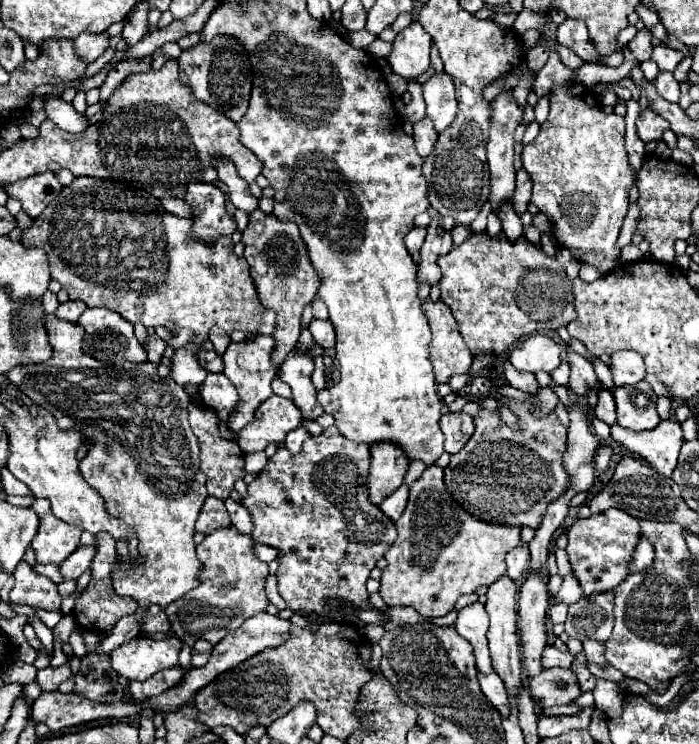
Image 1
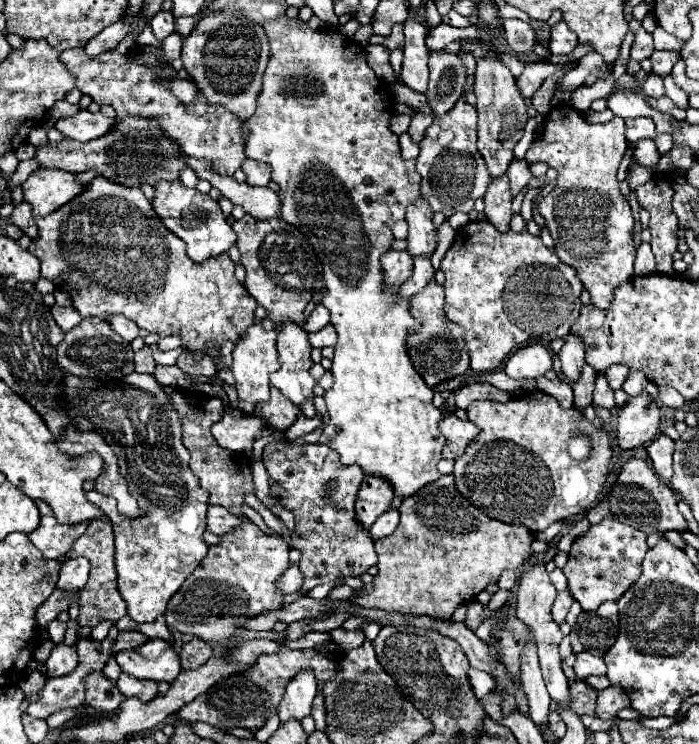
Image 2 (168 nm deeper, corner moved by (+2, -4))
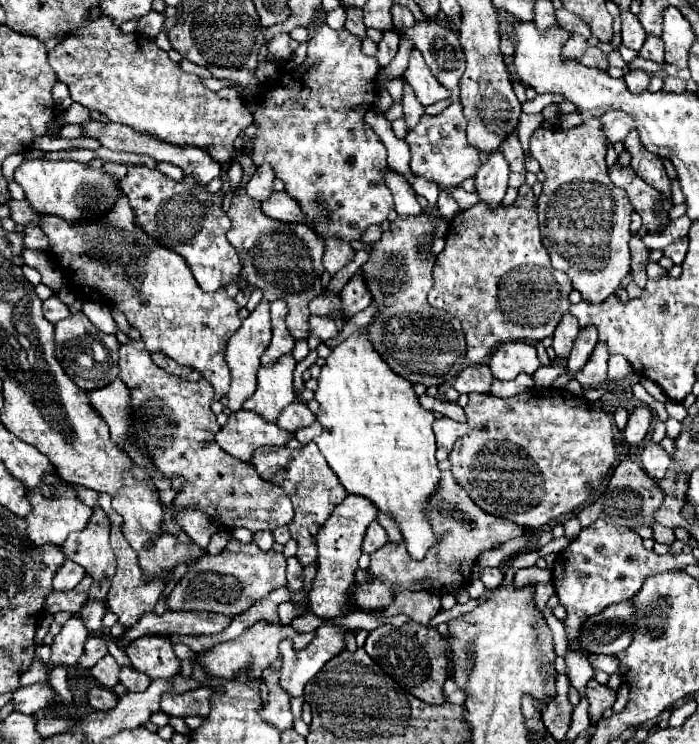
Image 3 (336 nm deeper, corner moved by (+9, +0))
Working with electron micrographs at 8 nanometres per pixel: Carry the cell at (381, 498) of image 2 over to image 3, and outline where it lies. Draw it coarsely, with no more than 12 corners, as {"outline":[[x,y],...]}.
{"outline":[[348,495],[318,531],[308,593],[322,619],[350,613],[366,527],[378,511]]}

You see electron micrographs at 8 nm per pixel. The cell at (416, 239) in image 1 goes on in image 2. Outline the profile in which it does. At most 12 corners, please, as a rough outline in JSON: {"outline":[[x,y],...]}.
{"outline":[[387,251],[381,265],[387,291],[397,291],[413,273],[407,251]]}

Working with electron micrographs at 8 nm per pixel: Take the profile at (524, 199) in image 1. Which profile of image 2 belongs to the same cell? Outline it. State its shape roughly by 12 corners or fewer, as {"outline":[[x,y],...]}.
{"outline":[[513,159],[507,169],[513,195],[533,177],[525,159]]}

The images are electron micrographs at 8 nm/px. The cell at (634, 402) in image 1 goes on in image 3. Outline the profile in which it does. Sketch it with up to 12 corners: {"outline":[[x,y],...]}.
{"outline":[[634,407],[622,431],[630,445],[646,437],[650,407]]}

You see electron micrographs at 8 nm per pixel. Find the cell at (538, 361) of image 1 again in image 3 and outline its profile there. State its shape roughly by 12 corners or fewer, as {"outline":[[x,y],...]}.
{"outline":[[532,343],[496,347],[488,367],[508,381],[540,367]]}

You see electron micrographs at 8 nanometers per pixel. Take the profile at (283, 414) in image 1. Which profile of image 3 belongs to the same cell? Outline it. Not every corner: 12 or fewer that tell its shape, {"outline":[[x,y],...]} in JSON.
{"outline":[[292,355],[260,367],[244,409],[276,423],[294,401]]}

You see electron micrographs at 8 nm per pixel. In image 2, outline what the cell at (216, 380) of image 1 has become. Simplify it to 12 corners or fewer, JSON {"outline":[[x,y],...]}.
{"outline":[[227,407],[211,433],[223,449],[249,455],[257,417]]}

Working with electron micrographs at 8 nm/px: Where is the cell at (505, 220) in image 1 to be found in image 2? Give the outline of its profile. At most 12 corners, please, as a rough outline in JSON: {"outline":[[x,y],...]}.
{"outline":[[507,175],[493,179],[483,197],[485,217],[509,231],[511,187]]}

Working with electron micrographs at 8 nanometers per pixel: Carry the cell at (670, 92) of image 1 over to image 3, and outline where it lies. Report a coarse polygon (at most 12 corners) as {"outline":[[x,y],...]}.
{"outline":[[628,71],[624,75],[628,89],[640,95],[648,89],[646,71]]}

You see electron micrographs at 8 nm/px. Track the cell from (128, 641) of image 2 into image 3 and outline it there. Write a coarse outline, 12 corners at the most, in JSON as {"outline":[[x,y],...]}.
{"outline":[[90,637],[80,665],[90,669],[108,653],[108,637]]}

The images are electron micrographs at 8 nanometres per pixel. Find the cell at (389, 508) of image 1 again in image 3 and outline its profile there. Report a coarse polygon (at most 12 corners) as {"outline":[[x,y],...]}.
{"outline":[[378,521],[366,529],[362,551],[372,553],[388,543],[388,535]]}

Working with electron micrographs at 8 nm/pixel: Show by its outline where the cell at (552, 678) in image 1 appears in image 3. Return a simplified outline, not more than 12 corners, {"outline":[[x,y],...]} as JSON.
{"outline":[[598,681],[588,683],[590,721],[596,725],[616,693]]}

